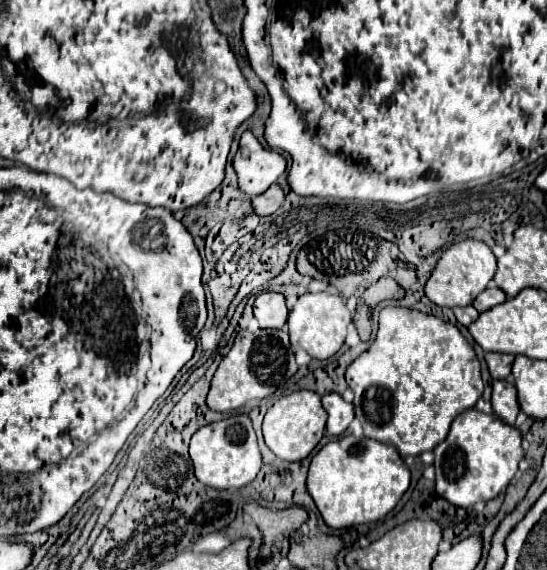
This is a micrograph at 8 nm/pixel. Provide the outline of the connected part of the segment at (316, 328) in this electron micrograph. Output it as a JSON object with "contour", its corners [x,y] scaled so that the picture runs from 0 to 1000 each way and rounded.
{"contour":[[[558,514],[532,542],[525,567],[528,567],[528,595],[536,609],[558,612],[576,630],[598,630],[623,612],[634,588],[634,574],[642,567],[642,549],[631,539],[631,528],[623,518]]]}

